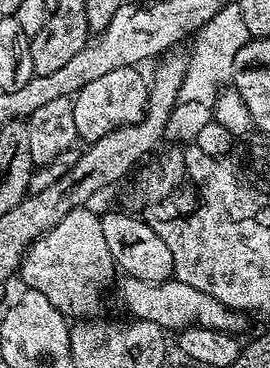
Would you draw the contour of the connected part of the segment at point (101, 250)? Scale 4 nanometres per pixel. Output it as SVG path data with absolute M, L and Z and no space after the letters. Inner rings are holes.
M79 207L57 221L53 229L31 244L23 257L21 279L22 275L24 288L45 293L55 308L64 316L71 317L79 307L79 299L93 298L99 283L107 283L111 278L114 280L117 275L113 253L109 253L105 233L101 233L99 215L87 207Z

